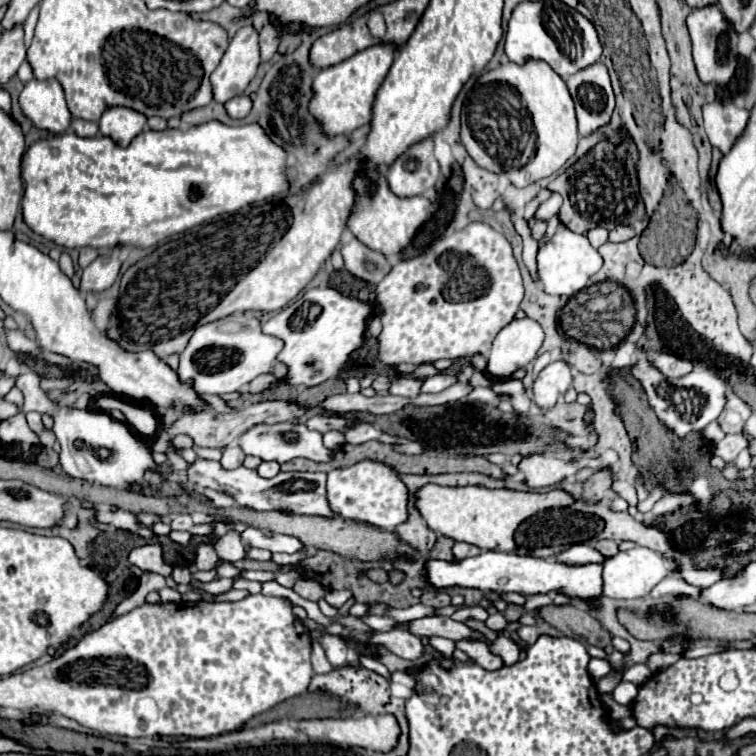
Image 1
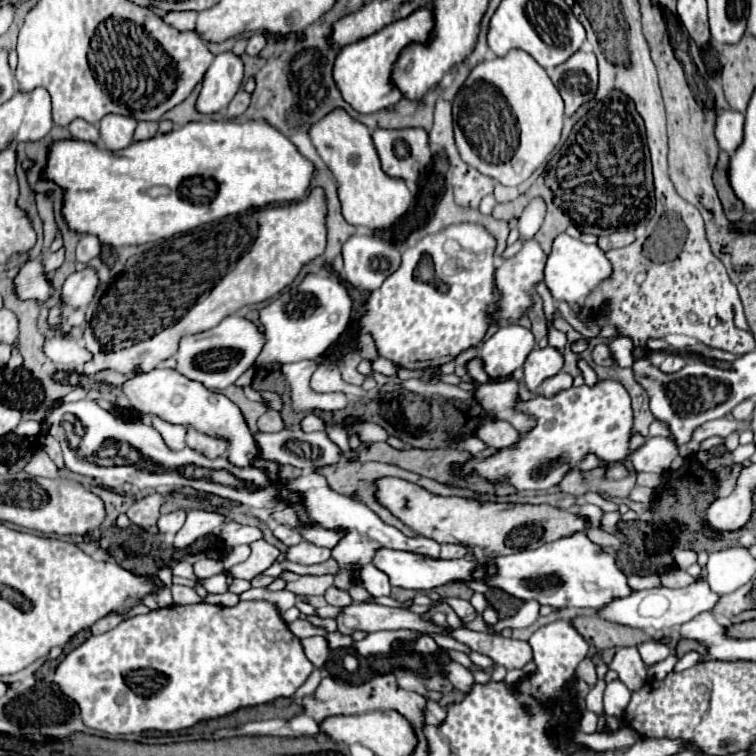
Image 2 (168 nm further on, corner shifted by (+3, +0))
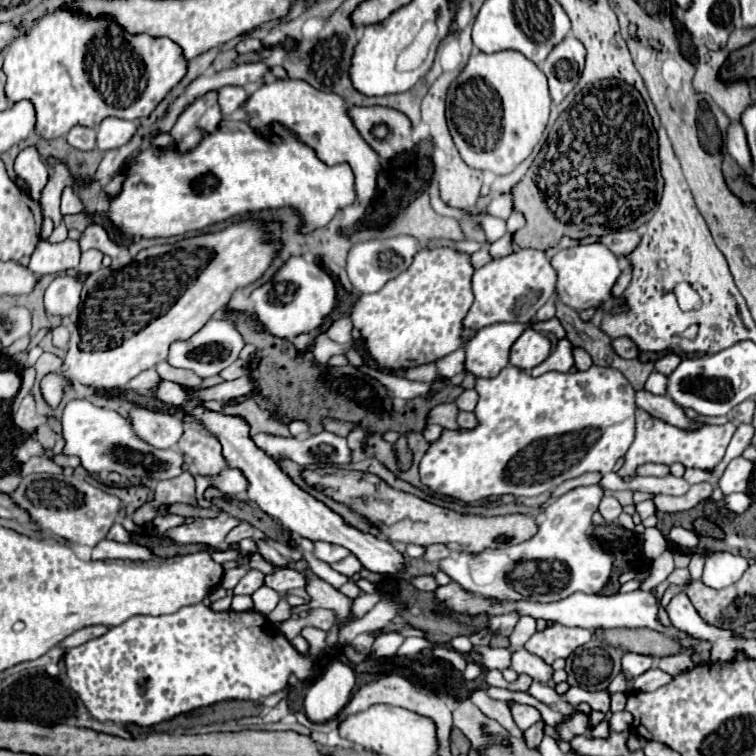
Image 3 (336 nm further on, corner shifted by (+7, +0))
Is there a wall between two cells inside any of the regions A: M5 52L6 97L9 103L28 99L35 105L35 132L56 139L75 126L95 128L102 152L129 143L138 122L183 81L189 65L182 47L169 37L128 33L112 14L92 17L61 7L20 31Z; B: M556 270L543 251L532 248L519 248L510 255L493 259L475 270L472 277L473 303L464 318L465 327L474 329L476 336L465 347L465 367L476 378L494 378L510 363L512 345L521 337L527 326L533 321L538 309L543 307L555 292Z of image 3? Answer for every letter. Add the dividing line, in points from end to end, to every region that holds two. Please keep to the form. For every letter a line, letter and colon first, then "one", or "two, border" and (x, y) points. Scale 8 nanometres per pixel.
A: two, border (137, 122), (118, 116), (106, 116), (96, 128)
B: two, border (527, 325), (520, 322), (506, 321), (488, 324), (476, 331)

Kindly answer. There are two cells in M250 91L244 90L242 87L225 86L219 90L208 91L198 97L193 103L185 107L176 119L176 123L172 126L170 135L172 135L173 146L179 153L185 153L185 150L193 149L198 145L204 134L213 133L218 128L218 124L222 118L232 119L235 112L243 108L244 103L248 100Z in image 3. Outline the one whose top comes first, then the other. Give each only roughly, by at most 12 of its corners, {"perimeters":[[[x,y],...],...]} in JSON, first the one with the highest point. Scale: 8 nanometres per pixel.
{"perimeters":[[[225,86],[218,90],[223,118],[243,108],[250,91]],[[218,90],[185,107],[172,126],[179,153],[193,149],[223,118]]]}

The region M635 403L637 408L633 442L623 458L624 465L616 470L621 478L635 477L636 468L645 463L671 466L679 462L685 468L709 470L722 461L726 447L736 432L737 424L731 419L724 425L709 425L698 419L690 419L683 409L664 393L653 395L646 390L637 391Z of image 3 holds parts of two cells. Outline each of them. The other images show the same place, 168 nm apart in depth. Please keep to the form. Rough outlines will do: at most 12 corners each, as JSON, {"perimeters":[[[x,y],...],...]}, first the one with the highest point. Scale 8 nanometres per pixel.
{"perimeters":[[[635,392],[637,408],[682,431],[705,424],[690,419],[664,393]],[[635,412],[633,442],[617,475],[645,463],[709,470],[737,424],[682,431]]]}

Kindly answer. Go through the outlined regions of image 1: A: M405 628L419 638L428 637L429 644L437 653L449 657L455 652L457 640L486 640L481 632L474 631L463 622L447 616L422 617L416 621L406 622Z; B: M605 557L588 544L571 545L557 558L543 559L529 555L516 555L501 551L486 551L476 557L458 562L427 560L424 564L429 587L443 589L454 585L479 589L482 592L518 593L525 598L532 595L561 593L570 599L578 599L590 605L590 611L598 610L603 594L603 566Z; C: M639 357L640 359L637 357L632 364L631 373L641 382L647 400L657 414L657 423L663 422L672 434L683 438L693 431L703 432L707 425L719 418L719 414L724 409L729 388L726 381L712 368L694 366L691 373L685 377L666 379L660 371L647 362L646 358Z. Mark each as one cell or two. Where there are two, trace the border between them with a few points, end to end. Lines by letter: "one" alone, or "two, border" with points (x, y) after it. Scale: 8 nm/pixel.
A: two, border (428, 637), (431, 635), (444, 636), (454, 642)
B: two, border (555, 559), (567, 564), (601, 564)
C: one

